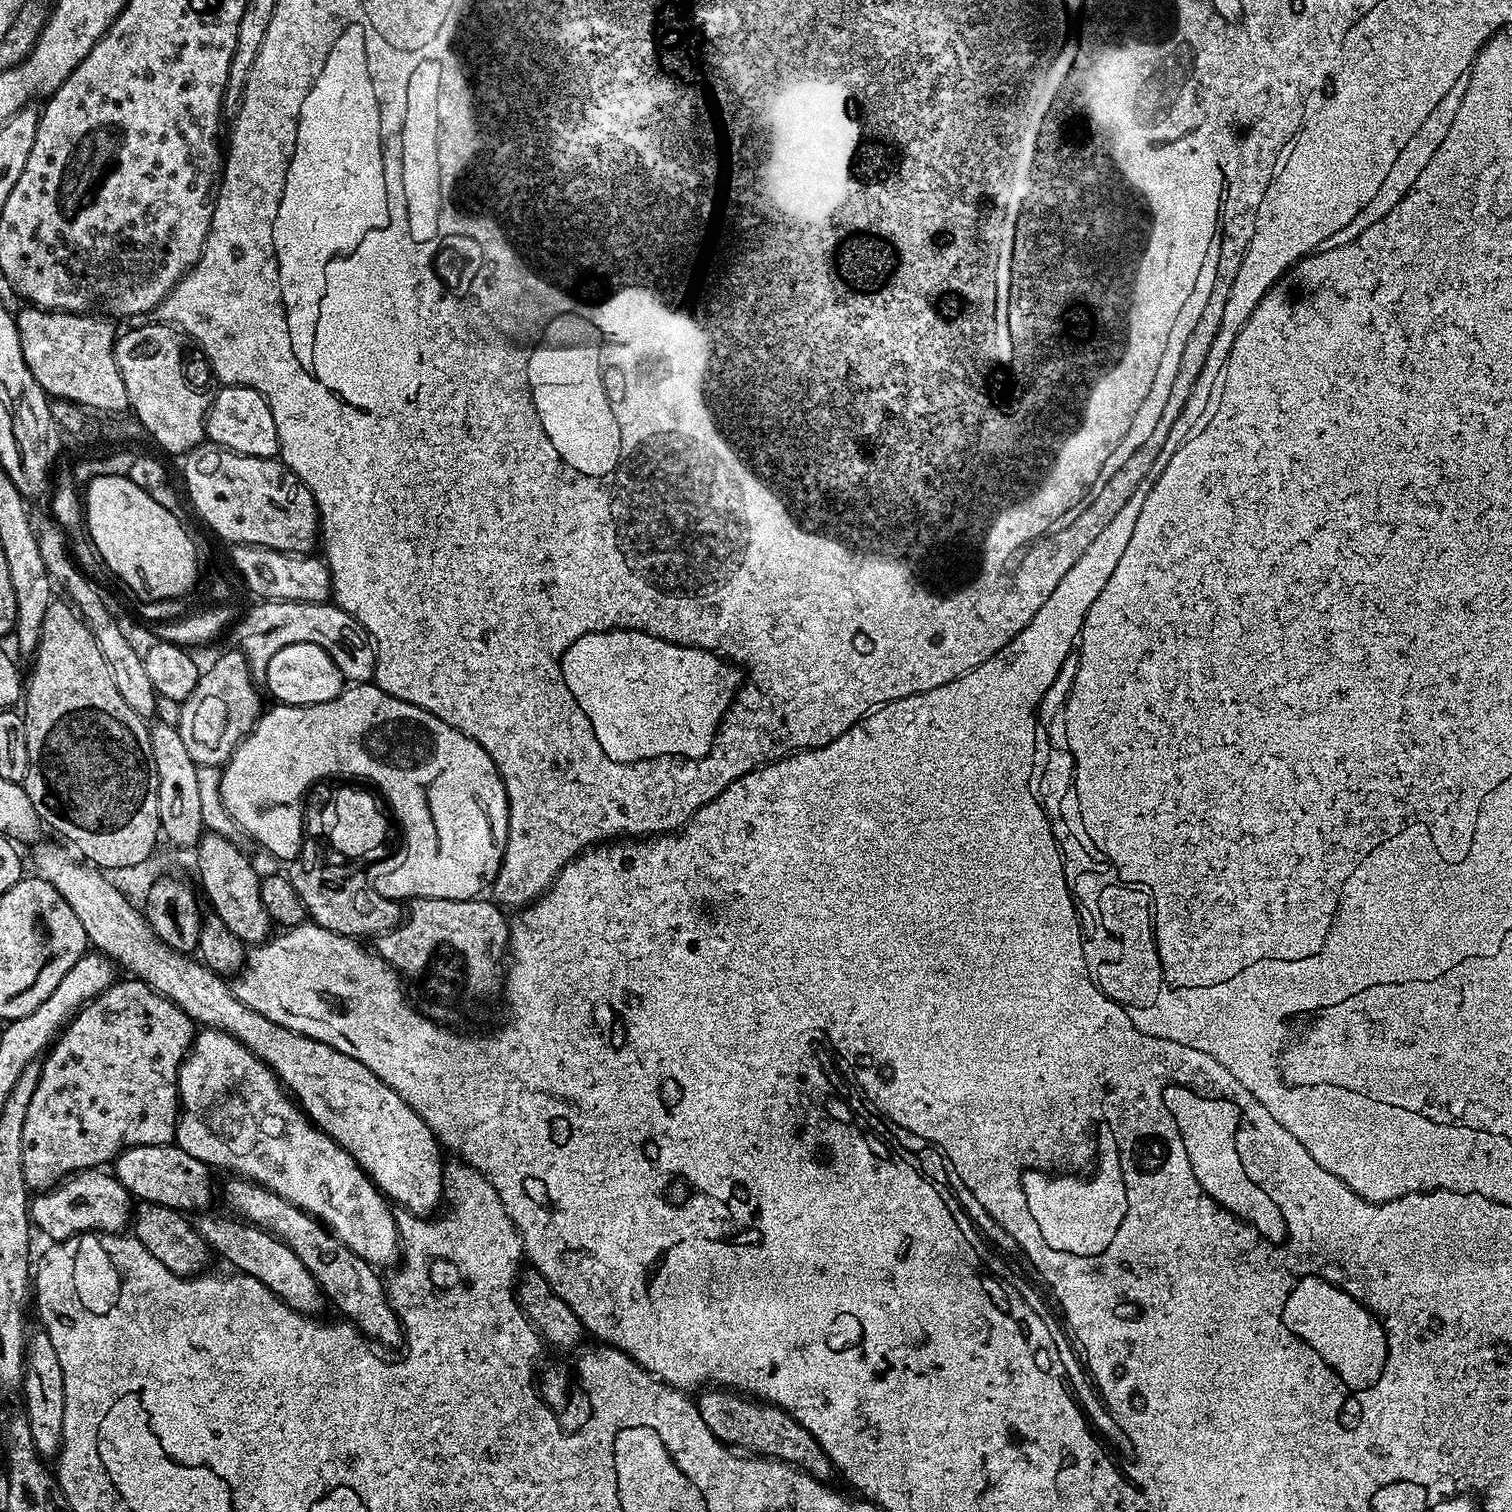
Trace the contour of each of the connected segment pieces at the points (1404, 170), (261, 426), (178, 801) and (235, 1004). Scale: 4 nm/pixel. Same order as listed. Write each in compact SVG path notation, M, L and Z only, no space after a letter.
M1444 93L1443 98L1436 101L1436 104L1429 109L1424 115L1424 119L1417 124L1417 128L1413 131L1412 137L1405 137L1404 152L1398 158L1398 162L1392 166L1390 174L1386 176L1386 180L1379 186L1380 192L1376 198L1372 198L1372 204L1366 206L1364 214L1358 216L1366 216L1366 218L1351 218L1350 230L1344 228L1336 235L1336 238L1330 238L1323 245L1324 248L1337 248L1338 246L1346 246L1354 243L1362 234L1362 230L1366 230L1366 226L1374 226L1386 214L1390 214L1390 210L1394 210L1394 206L1398 206L1398 202L1407 192L1412 191L1412 187L1418 182L1418 174L1422 174L1426 170L1426 166L1430 162L1430 158L1434 158L1434 150L1438 150L1438 146L1442 146L1442 142L1448 133L1448 127L1452 125L1452 114L1454 111L1453 93Z
M225 384L221 392L211 397L208 411L204 413L204 434L211 443L237 452L243 456L266 458L279 457L278 426L274 426L274 414L270 414L270 406L258 390L250 386Z
M156 722L151 725L148 737L158 778L158 818L163 839L168 839L176 848L195 849L206 832L198 790L198 765L186 750L179 727Z
M40 842L35 845L36 853L32 860L36 863L35 871L41 880L49 880L58 892L66 898L68 905L78 914L78 922L82 922L82 930L86 930L88 943L99 955L107 958L113 965L125 968L125 973L131 974L135 979L148 984L158 994L162 994L170 1002L174 1002L197 1025L208 1030L225 1032L243 1044L249 1052L267 1064L276 1073L276 1079L295 1099L302 1109L305 1117L311 1120L315 1127L325 1132L334 1143L345 1148L355 1158L361 1170L372 1179L373 1184L384 1194L393 1205L399 1206L403 1211L412 1212L416 1216L431 1217L436 1207L441 1207L444 1194L444 1164L440 1160L441 1145L435 1134L422 1122L420 1115L403 1100L402 1097L386 1082L379 1080L374 1073L362 1062L334 1050L328 1044L318 1042L314 1038L304 1036L301 1032L292 1032L288 1028L270 1022L258 1010L254 1010L251 1003L239 1000L227 988L225 977L219 972L212 971L199 959L191 955L174 950L166 946L154 934L148 924L143 911L136 908L107 880L107 875L101 874L95 867L81 862L79 859L71 860L60 848L52 844Z

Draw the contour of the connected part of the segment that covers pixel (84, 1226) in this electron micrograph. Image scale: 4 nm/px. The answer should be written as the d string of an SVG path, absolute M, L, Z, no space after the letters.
M89 1170L75 1173L59 1186L41 1192L31 1201L30 1220L49 1237L52 1242L59 1242L69 1236L82 1232L120 1232L134 1220L134 1200L127 1190L116 1181L115 1175L108 1176L104 1170Z

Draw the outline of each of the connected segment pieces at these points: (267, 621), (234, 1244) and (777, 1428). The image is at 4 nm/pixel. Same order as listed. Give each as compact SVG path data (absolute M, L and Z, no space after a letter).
M264 600L256 602L256 605L246 611L235 621L236 628L235 647L240 649L247 657L248 666L253 677L260 678L265 675L269 658L277 654L284 646L291 646L295 643L308 642L320 646L326 650L326 654L334 660L335 666L343 674L345 681L352 684L369 683L376 675L376 646L372 637L364 627L359 624L346 610L342 610L335 602L315 604L314 602L286 602L285 600Z
M201 1215L195 1221L194 1227L199 1230L201 1238L208 1243L209 1249L221 1252L230 1263L233 1269L245 1276L258 1278L262 1286L266 1286L286 1306L290 1306L295 1312L300 1312L309 1318L315 1317L315 1312L320 1312L326 1305L324 1291L318 1286L314 1274L302 1266L298 1254L290 1245L284 1243L279 1236L253 1226L248 1222L223 1220L220 1216Z
M719 1386L709 1387L701 1391L699 1396L698 1407L702 1422L706 1422L710 1435L727 1444L729 1449L739 1450L756 1458L791 1464L802 1472L809 1472L815 1480L831 1481L831 1476L834 1476L832 1459L824 1453L822 1446L797 1417L783 1412L774 1404L745 1398L735 1390L725 1390Z

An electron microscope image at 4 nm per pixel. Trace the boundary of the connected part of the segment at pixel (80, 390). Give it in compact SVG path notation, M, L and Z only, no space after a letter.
M24 306L21 312L15 313L16 329L20 335L20 345L22 354L26 358L26 366L30 366L30 374L42 386L42 390L48 393L49 397L57 400L69 400L75 404L84 404L87 408L93 408L96 412L128 412L128 395L126 394L126 382L122 382L122 374L118 370L116 361L116 337L118 328L115 328L113 321L103 314L81 314L79 312L49 312L47 308L37 308L35 306Z

